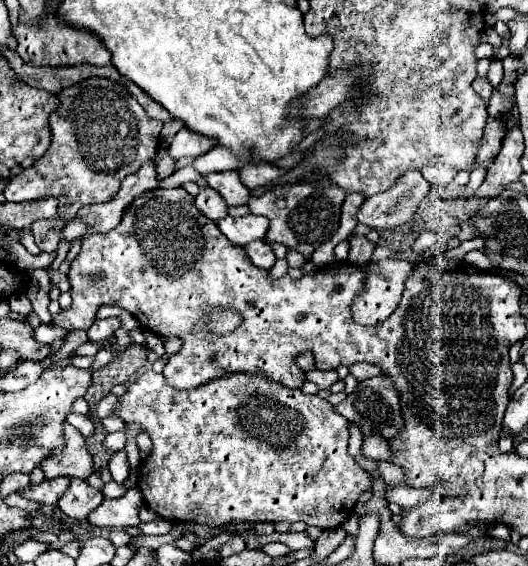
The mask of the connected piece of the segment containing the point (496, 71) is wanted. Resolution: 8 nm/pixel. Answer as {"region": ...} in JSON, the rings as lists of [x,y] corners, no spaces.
{"region":[[[492,60],[486,78],[490,80],[490,84],[492,84],[494,88],[500,84],[500,80],[502,80],[502,72],[504,72],[504,70],[502,70],[502,62],[500,62],[500,60]]]}

